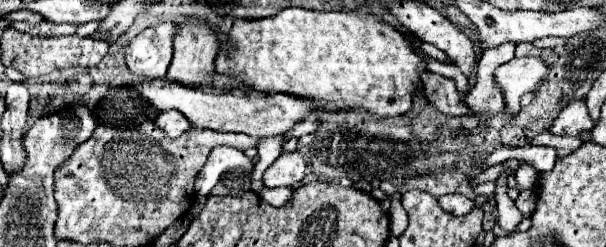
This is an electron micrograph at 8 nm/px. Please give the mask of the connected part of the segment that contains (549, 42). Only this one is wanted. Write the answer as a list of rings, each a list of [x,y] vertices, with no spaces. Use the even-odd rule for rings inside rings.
[[[546,37],[536,39],[532,44],[540,49],[553,48],[558,45],[565,45],[568,42],[566,38],[562,37]]]

